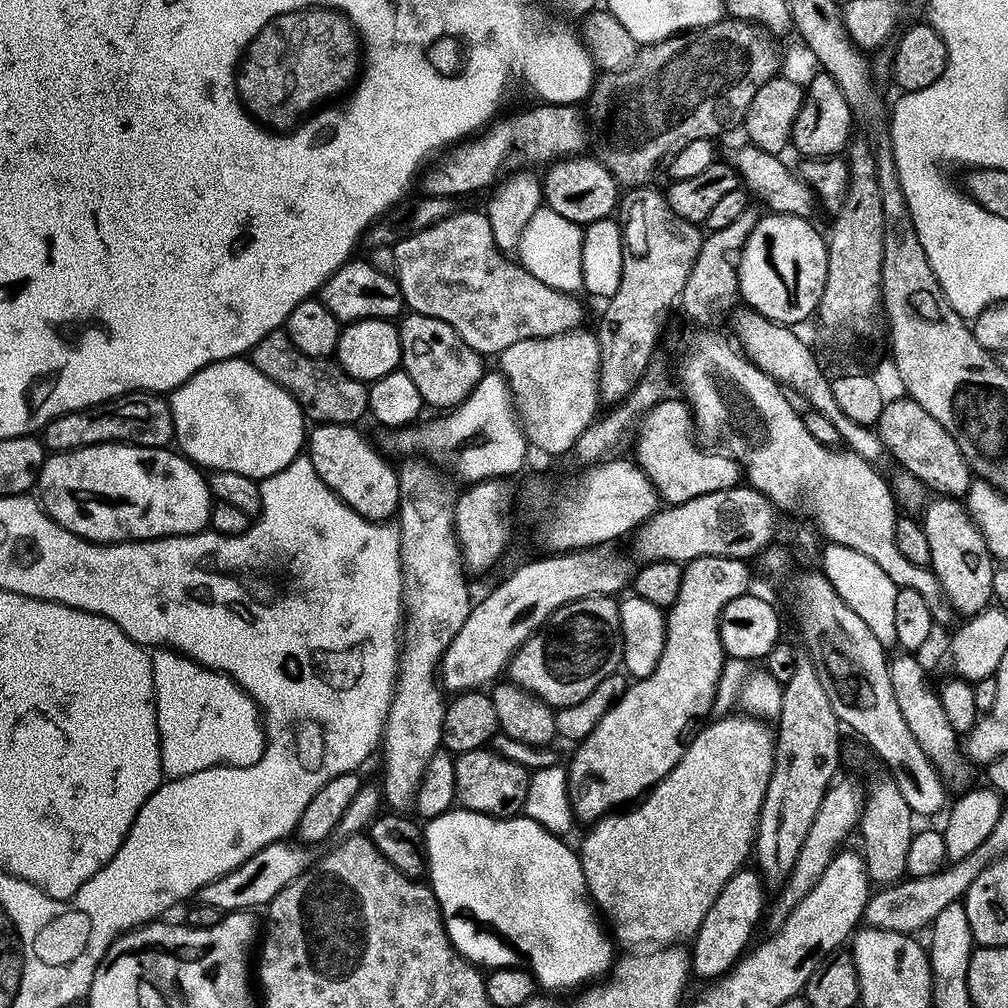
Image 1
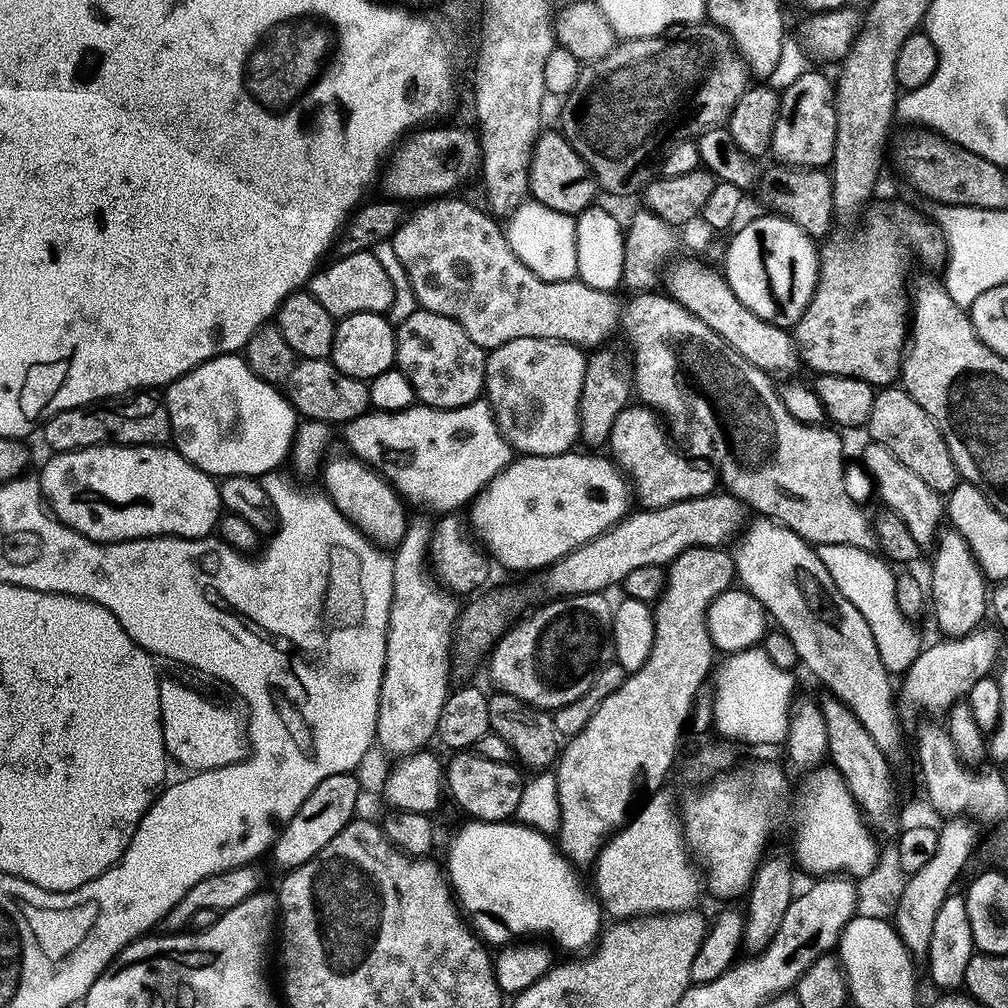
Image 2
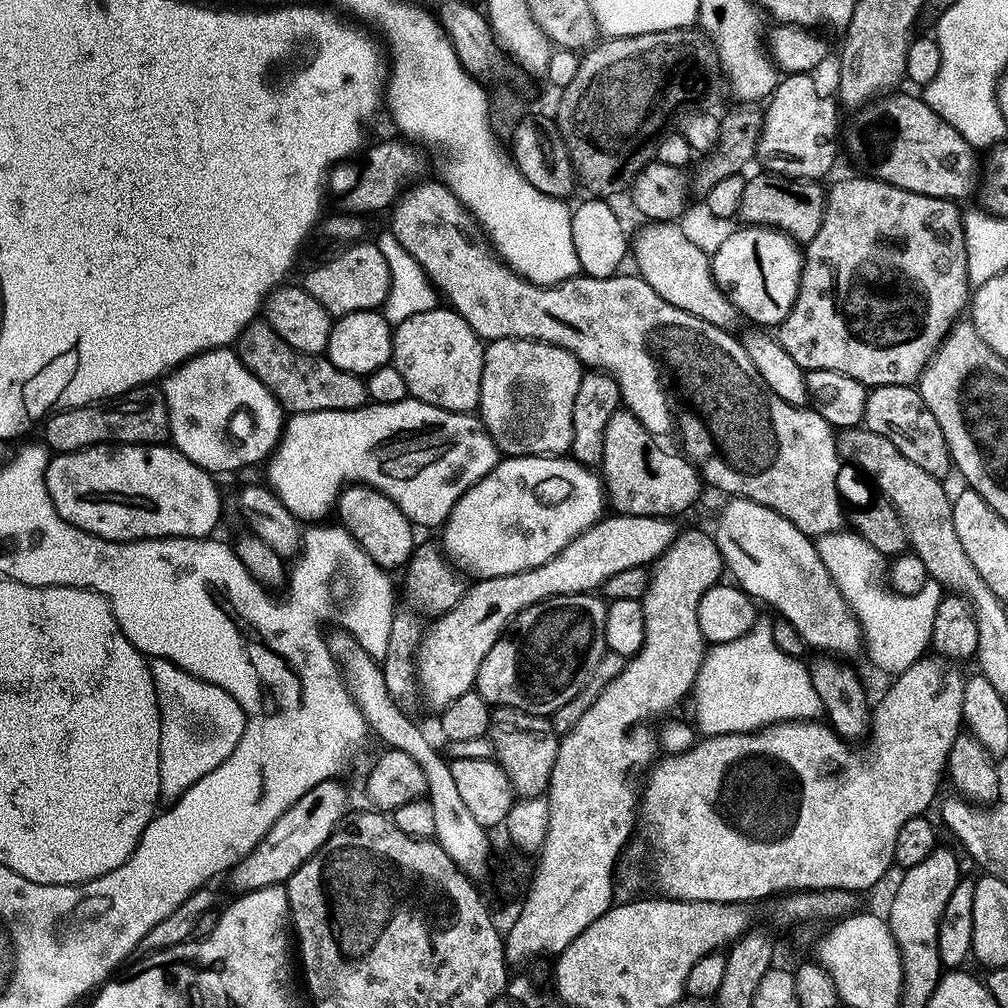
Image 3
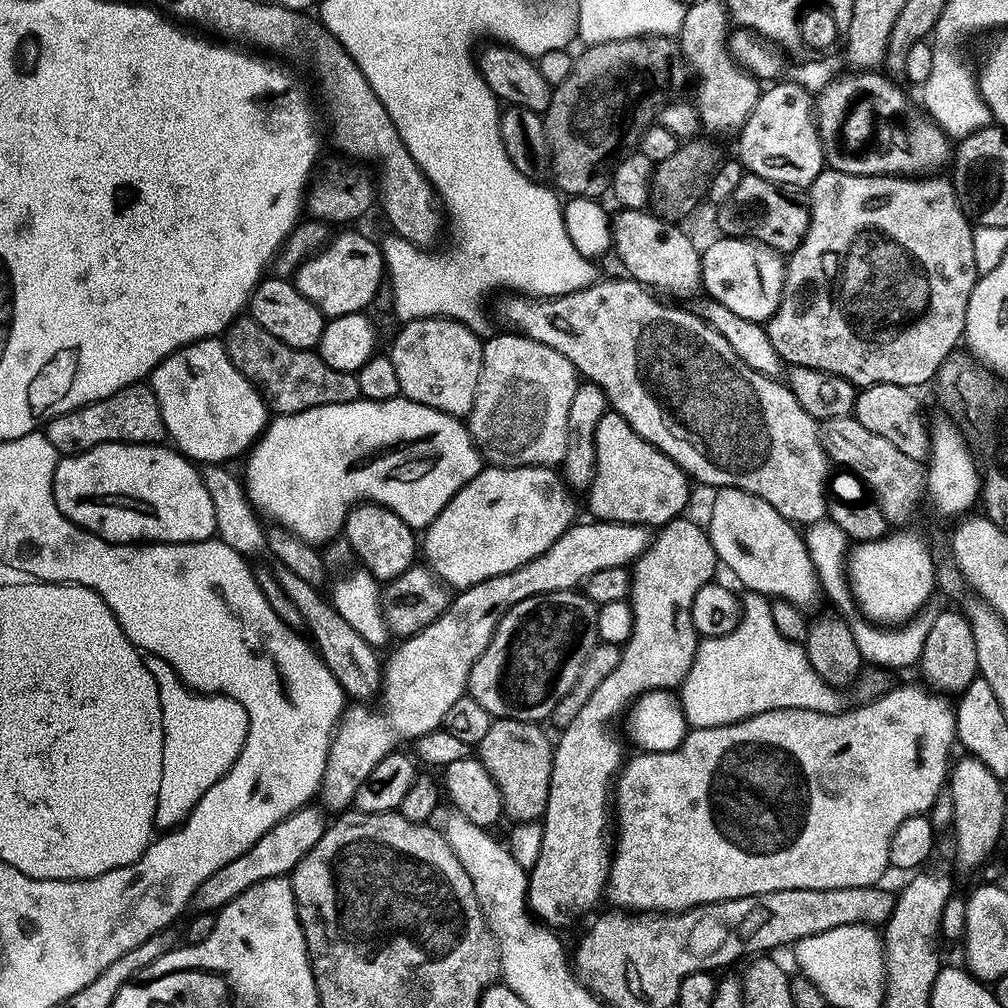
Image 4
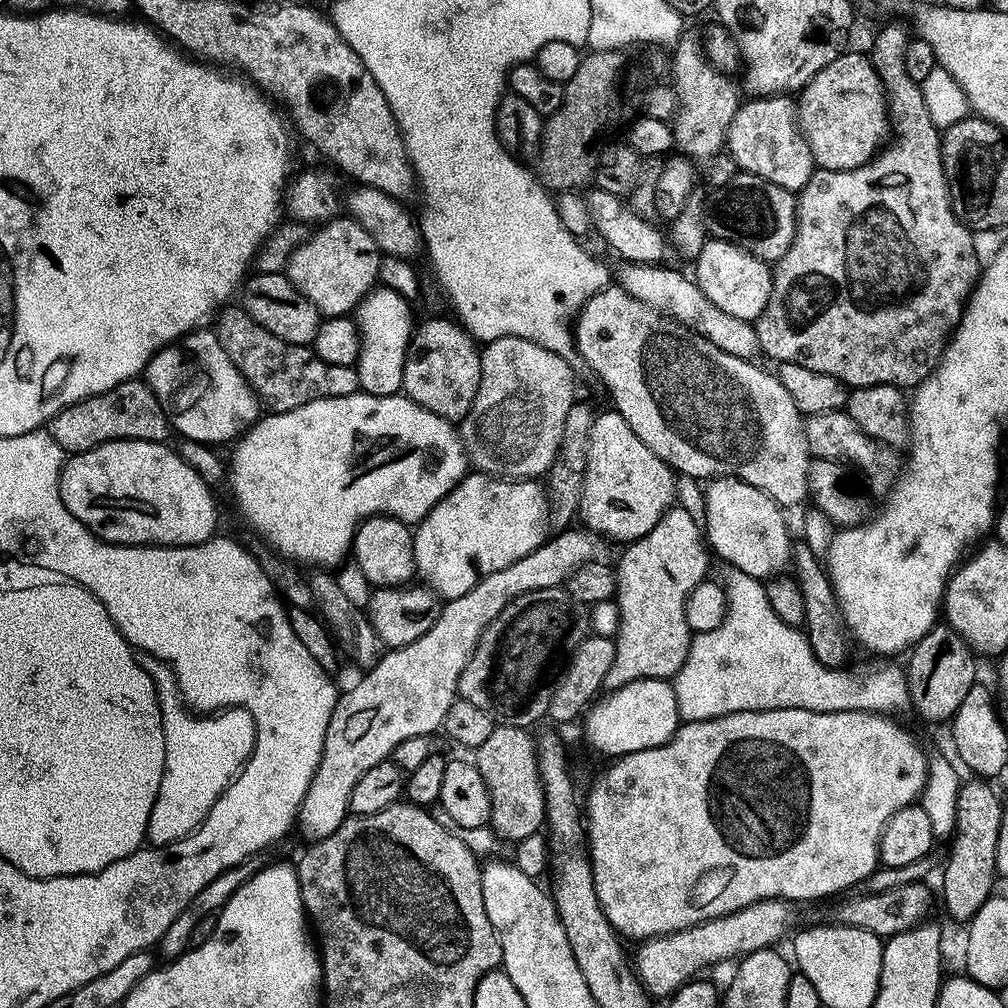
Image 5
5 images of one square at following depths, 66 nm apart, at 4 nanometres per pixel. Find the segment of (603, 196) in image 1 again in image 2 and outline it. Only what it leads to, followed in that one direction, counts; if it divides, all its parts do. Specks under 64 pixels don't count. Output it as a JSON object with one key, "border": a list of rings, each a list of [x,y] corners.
{"border":[[[544,130],[537,135],[532,146],[532,160],[528,164],[528,190],[531,199],[542,206],[550,206],[550,210],[558,210],[573,218],[597,203],[598,185],[592,171],[586,162],[582,162],[582,158],[578,158],[574,146],[570,146],[568,139],[559,130]]]}

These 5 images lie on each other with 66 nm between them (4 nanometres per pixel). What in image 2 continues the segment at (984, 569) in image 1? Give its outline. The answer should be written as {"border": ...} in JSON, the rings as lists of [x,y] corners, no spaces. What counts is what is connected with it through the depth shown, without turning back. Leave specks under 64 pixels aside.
{"border":[[[944,530],[939,533],[938,543],[935,545],[936,553],[932,556],[932,596],[930,592],[930,608],[936,611],[936,624],[940,627],[939,635],[944,638],[965,636],[975,628],[985,623],[984,615],[990,612],[990,584],[984,571],[978,566],[966,538],[955,530]]]}

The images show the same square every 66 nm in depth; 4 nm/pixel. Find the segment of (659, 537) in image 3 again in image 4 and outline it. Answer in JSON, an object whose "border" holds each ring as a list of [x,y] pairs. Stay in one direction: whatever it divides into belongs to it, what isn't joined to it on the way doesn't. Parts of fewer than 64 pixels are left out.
{"border":[[[595,518],[589,521],[589,524],[573,522],[560,535],[558,542],[550,546],[550,550],[530,558],[530,562],[518,566],[518,570],[510,570],[506,574],[486,578],[485,581],[457,591],[451,597],[448,609],[437,620],[430,622],[430,626],[426,626],[418,634],[401,639],[397,643],[400,645],[389,654],[388,660],[386,656],[382,664],[382,683],[378,689],[380,708],[367,708],[369,705],[364,702],[356,702],[345,707],[344,715],[340,717],[340,722],[332,734],[326,758],[326,770],[320,779],[318,793],[319,799],[324,799],[325,809],[347,809],[356,799],[358,786],[366,782],[370,770],[374,770],[374,766],[378,766],[382,758],[397,751],[403,740],[415,742],[420,736],[443,725],[446,710],[450,710],[450,706],[454,706],[454,702],[458,702],[458,698],[462,698],[467,693],[470,670],[474,662],[478,662],[482,650],[490,646],[490,638],[498,622],[506,614],[506,610],[510,610],[510,606],[522,602],[522,598],[534,598],[538,594],[579,589],[584,580],[590,578],[590,574],[594,574],[595,571],[606,570],[609,566],[628,568],[635,564],[636,559],[648,549],[650,532],[643,524],[619,524]]]}

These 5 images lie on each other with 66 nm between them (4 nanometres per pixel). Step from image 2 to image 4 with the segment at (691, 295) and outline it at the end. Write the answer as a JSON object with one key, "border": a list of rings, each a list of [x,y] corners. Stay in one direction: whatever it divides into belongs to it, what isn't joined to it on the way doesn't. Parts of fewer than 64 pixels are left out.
{"border":[[[622,208],[618,212],[612,223],[612,248],[631,279],[674,294],[690,294],[701,287],[701,251],[683,227],[681,229],[677,223],[659,215],[656,217],[645,209]]]}

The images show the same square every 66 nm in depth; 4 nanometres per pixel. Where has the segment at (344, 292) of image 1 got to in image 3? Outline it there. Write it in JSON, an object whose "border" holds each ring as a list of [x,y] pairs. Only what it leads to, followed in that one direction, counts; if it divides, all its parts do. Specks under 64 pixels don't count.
{"border":[[[375,242],[351,244],[344,251],[317,263],[305,274],[302,286],[333,318],[379,309],[390,290],[390,266]]]}

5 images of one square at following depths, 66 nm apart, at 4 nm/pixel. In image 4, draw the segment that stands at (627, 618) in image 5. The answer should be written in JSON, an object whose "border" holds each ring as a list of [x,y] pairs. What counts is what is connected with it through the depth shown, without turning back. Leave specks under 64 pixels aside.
{"border":[[[677,518],[659,529],[659,531],[649,539],[648,549],[636,559],[635,564],[631,565],[632,590],[630,593],[630,605],[632,608],[633,628],[630,630],[628,640],[623,643],[620,649],[620,661],[618,662],[618,666],[614,666],[614,670],[610,670],[610,674],[606,674],[606,678],[602,678],[602,682],[594,690],[594,694],[590,694],[586,706],[582,706],[581,712],[575,716],[574,722],[570,722],[570,726],[566,726],[559,733],[560,741],[557,739],[552,749],[552,773],[550,774],[550,786],[548,787],[548,801],[544,807],[544,815],[542,817],[543,828],[541,830],[541,849],[538,852],[538,860],[534,863],[532,870],[527,873],[527,903],[533,917],[539,918],[545,925],[555,926],[557,929],[566,927],[567,924],[575,918],[576,911],[590,911],[591,908],[599,902],[600,896],[602,900],[608,887],[608,865],[610,863],[610,793],[613,791],[614,781],[626,760],[624,748],[620,745],[620,740],[616,737],[615,730],[608,728],[608,723],[610,723],[616,715],[619,717],[629,705],[636,701],[640,696],[644,695],[645,692],[679,689],[681,682],[686,678],[686,674],[694,662],[698,635],[691,618],[691,607],[693,605],[694,596],[698,593],[698,590],[701,590],[702,586],[713,583],[715,576],[712,575],[715,574],[716,568],[718,569],[718,561],[716,559],[716,551],[710,542],[707,531],[705,531],[701,525],[699,528],[694,521],[684,519],[685,518]]]}

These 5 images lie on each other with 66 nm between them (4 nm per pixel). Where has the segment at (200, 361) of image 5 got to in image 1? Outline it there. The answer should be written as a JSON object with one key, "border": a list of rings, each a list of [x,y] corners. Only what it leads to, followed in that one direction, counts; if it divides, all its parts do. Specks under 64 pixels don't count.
{"border":[[[233,358],[230,360],[219,360],[210,366],[206,366],[202,370],[198,370],[190,378],[186,378],[186,382],[182,382],[177,388],[173,388],[167,397],[170,406],[170,414],[174,418],[174,444],[183,455],[187,456],[193,464],[204,470],[233,471],[234,474],[246,475],[250,479],[257,482],[264,480],[268,476],[278,474],[278,470],[282,470],[286,466],[290,466],[290,462],[294,462],[297,456],[301,455],[302,449],[306,444],[306,417],[302,409],[298,406],[298,402],[289,392],[282,390],[282,386],[278,386],[278,382],[270,382],[270,378],[266,378],[266,374],[262,374],[262,370],[258,370],[252,365],[251,359]]]}

